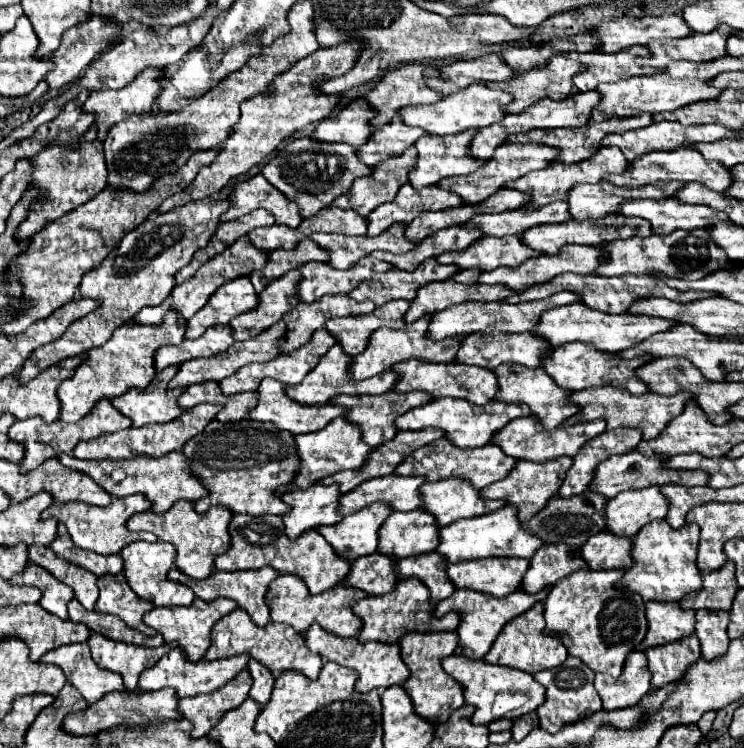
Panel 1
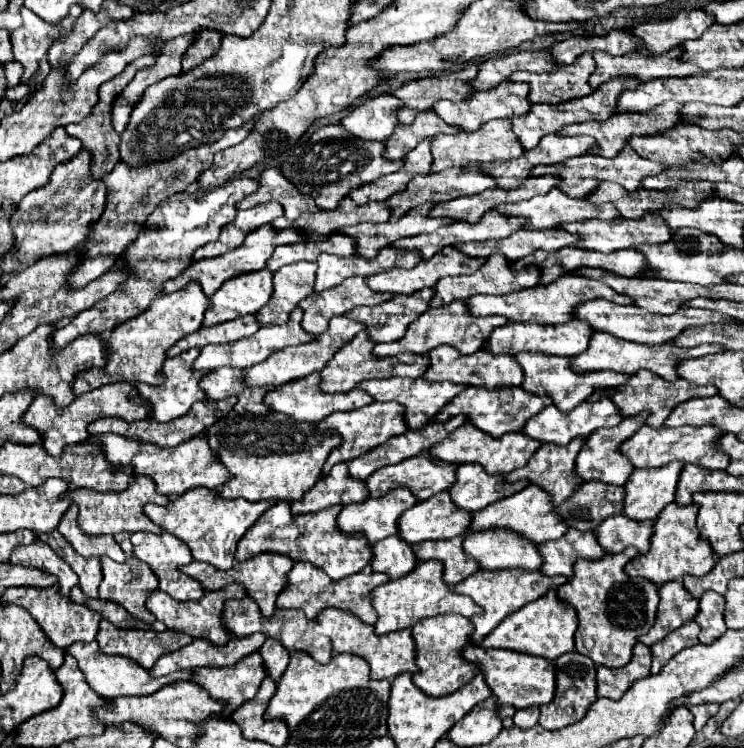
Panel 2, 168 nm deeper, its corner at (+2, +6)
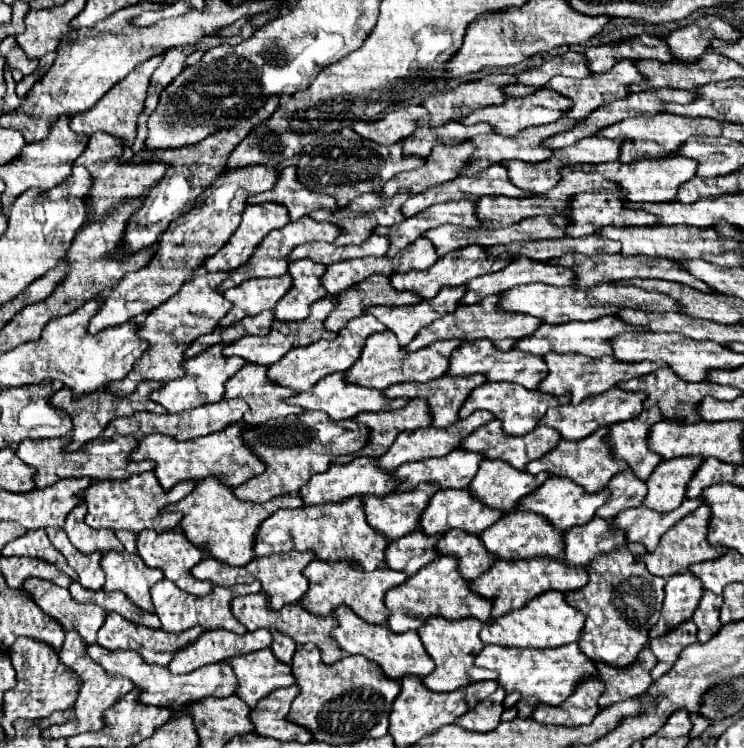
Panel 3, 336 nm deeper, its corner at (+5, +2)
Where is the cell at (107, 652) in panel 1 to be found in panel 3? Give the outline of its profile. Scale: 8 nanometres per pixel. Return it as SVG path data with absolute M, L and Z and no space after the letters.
M108 614L106 622L98 630L98 644L104 646L106 650L132 650L132 652L138 652L146 664L168 666L174 652L182 650L184 646L188 646L192 642L196 642L196 638L202 632L204 630L200 626L196 626L196 628L180 632L180 634L168 634L164 630L152 630L152 628L146 628L146 626L136 626L136 624L128 622L128 620L124 620L124 618L120 618L120 614Z

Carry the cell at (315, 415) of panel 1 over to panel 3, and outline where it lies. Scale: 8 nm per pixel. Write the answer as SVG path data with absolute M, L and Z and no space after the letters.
M330 374L316 382L308 392L294 394L286 402L302 406L304 410L322 410L332 420L346 420L360 412L388 410L388 400L384 400L382 392L348 386L342 374Z

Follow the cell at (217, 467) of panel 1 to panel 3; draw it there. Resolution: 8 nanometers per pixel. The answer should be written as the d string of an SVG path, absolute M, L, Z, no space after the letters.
M304 412L294 416L290 422L286 418L276 418L250 426L242 432L242 440L264 462L266 470L234 488L234 496L244 502L268 502L282 494L296 494L314 474L326 472L338 456L360 450L360 446L364 446L364 438L368 438L368 430L364 430L364 426L356 426L352 420L332 422L320 412Z

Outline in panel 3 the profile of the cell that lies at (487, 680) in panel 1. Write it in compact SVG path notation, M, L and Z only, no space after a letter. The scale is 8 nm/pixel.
M576 642L560 646L556 650L512 650L500 646L484 646L474 664L482 668L494 668L498 672L498 684L508 694L518 692L522 698L534 696L550 706L558 706L560 702L564 702L584 676L596 674L594 662L580 652Z

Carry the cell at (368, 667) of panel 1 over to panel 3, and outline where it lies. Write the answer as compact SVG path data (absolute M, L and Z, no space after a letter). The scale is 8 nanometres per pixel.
M338 606L332 612L332 618L336 622L334 630L332 630L332 638L338 642L338 646L346 652L346 654L362 654L368 660L380 664L382 672L392 678L392 680L400 680L406 674L416 674L416 676L426 676L434 670L432 666L432 658L428 658L418 632L404 632L404 634L392 634L386 626L376 626L376 624L368 624L362 618L358 618L352 610L348 610L348 606Z

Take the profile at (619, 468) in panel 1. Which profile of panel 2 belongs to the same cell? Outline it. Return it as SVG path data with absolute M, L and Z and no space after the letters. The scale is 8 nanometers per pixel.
M643 426L635 436L625 440L621 444L621 452L635 464L635 468L659 468L667 462L679 460L687 464L699 464L709 470L725 470L727 468L727 456L721 450L715 450L715 438L723 434L721 430L715 430L713 426L679 426L679 428L651 428Z

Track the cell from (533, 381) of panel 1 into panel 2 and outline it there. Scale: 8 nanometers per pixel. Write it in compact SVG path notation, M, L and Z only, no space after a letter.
M517 354L517 360L525 374L525 382L521 384L523 390L531 394L551 396L553 404L563 412L571 412L577 404L585 402L595 390L623 386L627 384L627 378L629 378L627 374L615 374L611 370L607 372L597 370L595 374L575 374L575 370L571 370L571 358L559 358L559 356L549 356L549 354Z

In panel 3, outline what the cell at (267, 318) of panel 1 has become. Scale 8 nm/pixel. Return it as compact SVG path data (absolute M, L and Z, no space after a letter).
M296 260L288 264L288 274L292 276L292 288L276 304L276 320L298 322L308 316L308 306L324 298L324 288L320 286L320 274L324 274L324 264L312 260Z

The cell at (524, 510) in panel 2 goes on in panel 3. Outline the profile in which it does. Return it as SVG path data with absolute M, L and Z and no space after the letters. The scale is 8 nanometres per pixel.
M548 478L538 490L530 492L528 496L524 496L516 510L522 510L522 512L534 512L542 518L546 518L556 530L564 532L572 526L580 526L580 524L586 524L594 518L596 510L608 500L608 492L602 490L602 492L596 492L596 494L588 494L584 492L580 486L576 486L572 480L552 480Z

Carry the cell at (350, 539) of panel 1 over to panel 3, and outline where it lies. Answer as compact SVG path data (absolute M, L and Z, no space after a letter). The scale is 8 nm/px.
M416 486L408 494L386 496L362 496L362 508L368 524L384 534L388 540L396 540L418 528L418 518L436 492L436 486Z

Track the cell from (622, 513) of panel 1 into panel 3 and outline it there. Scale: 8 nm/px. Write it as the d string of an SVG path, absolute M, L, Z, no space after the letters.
M702 458L662 460L646 480L648 494L644 506L654 512L672 512L684 502L686 484L700 466Z

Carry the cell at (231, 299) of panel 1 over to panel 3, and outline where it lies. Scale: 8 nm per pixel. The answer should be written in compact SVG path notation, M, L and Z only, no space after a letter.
M288 274L272 276L272 278L252 278L224 292L224 298L232 302L232 306L244 310L246 314L260 314L264 310L272 310L274 304L288 292L292 278Z

